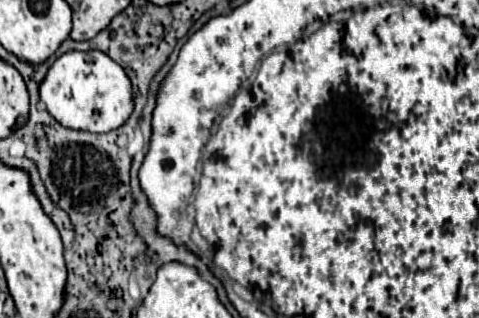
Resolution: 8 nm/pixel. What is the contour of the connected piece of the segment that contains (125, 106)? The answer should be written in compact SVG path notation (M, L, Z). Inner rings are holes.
M68 51L68 53L60 55L54 61L54 65L48 69L44 81L40 83L40 99L46 103L48 113L62 127L82 129L82 131L90 131L90 133L106 133L106 131L118 129L130 117L130 113L134 109L130 79L126 77L124 69L102 51Z

